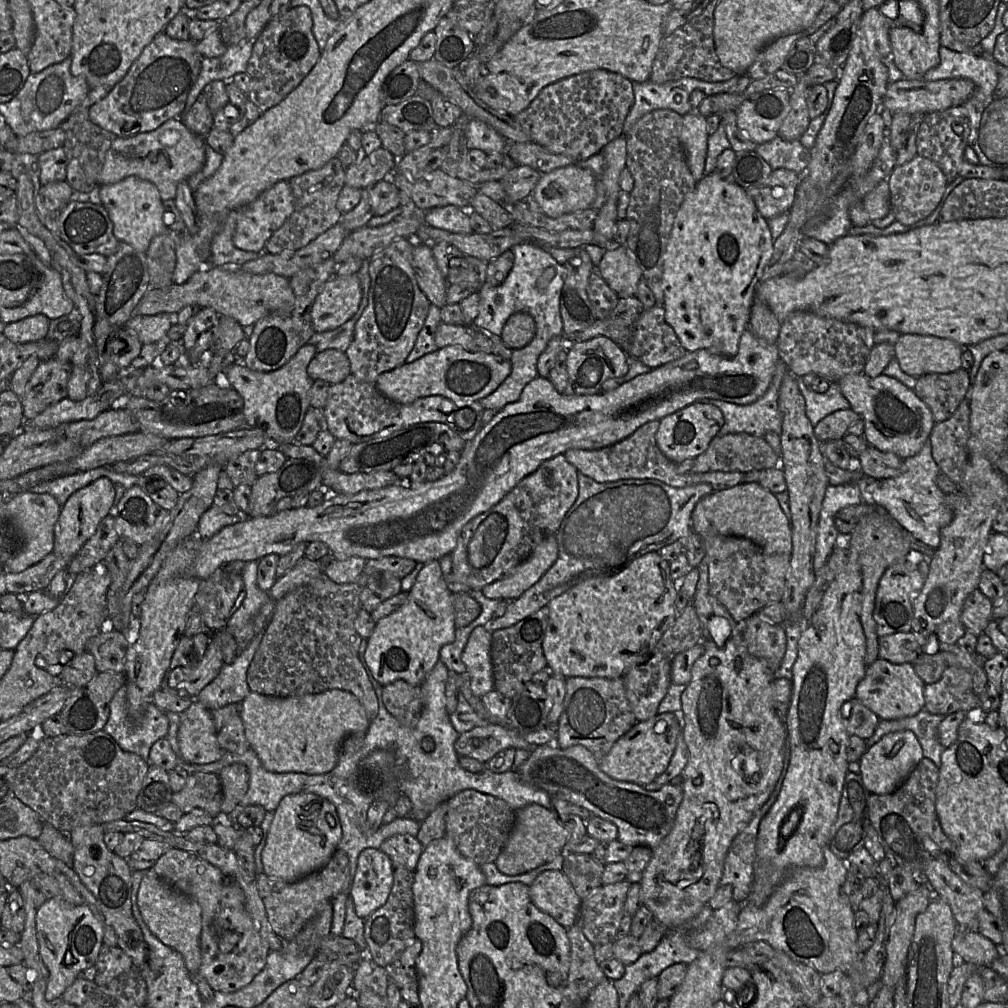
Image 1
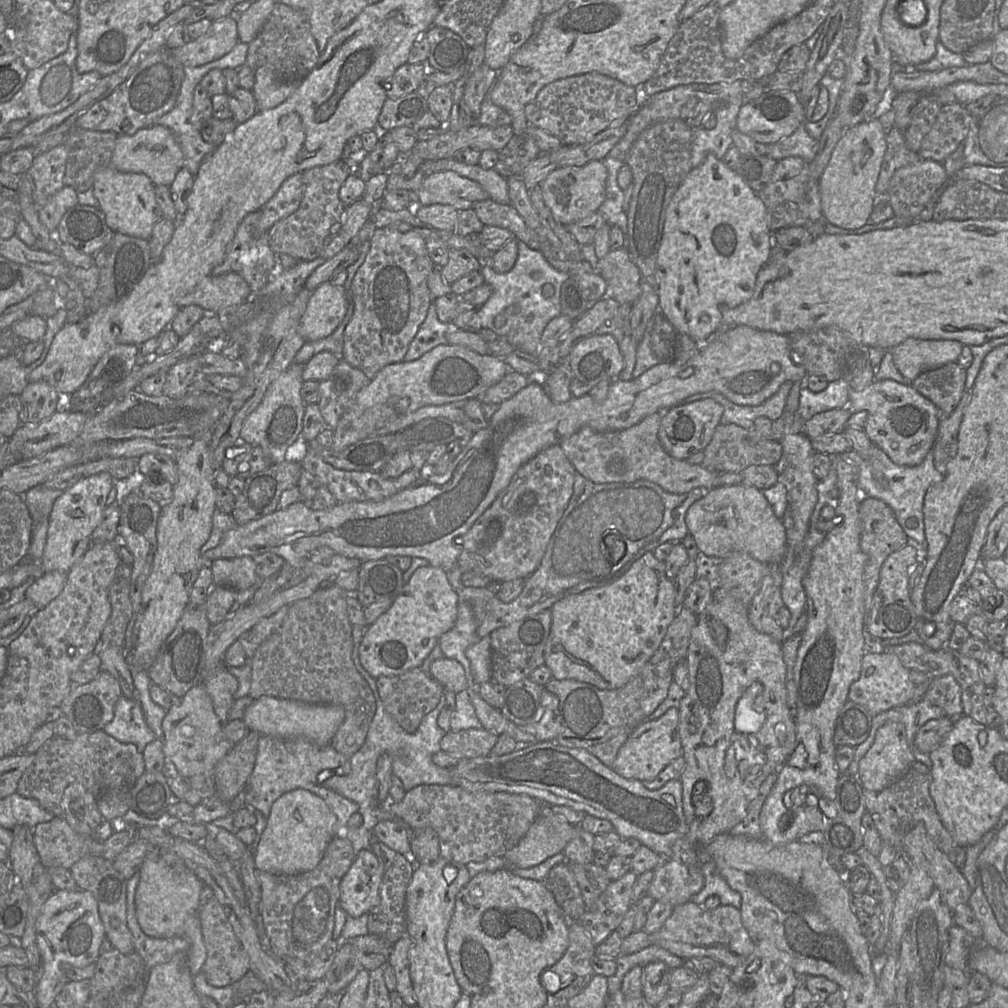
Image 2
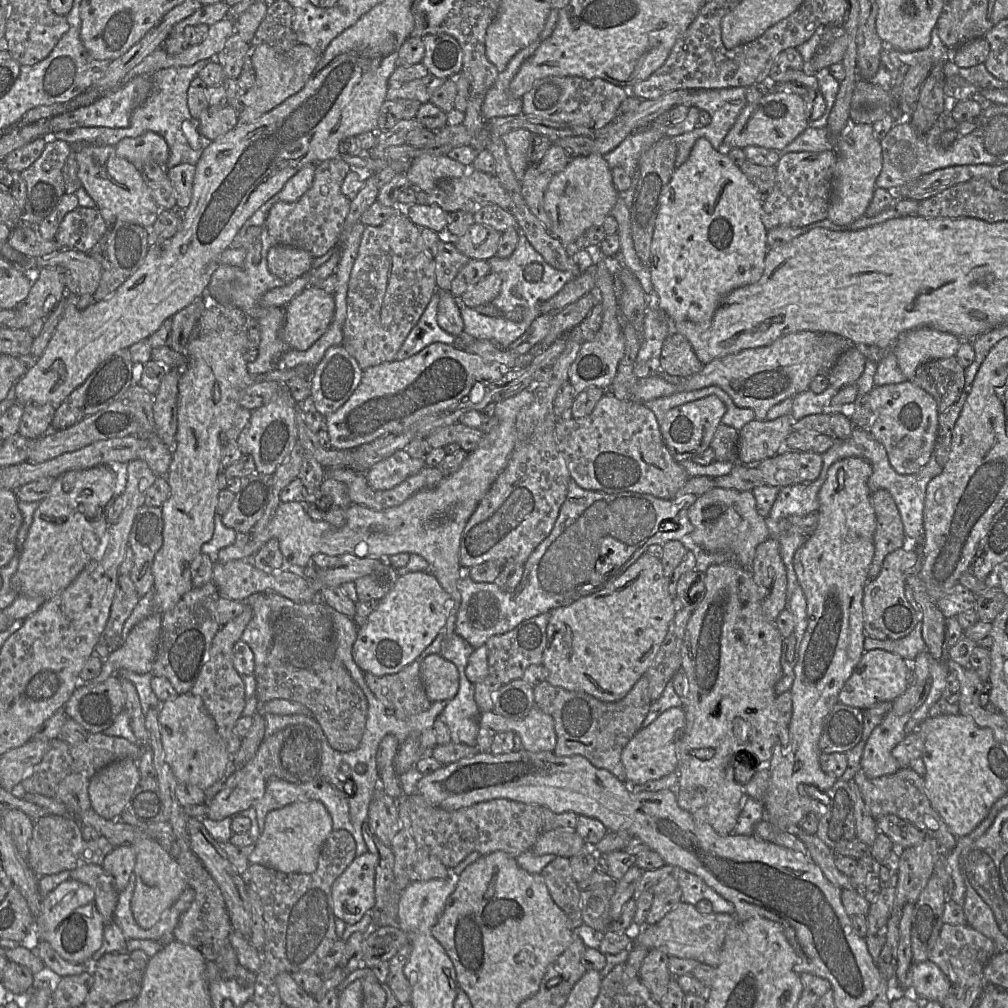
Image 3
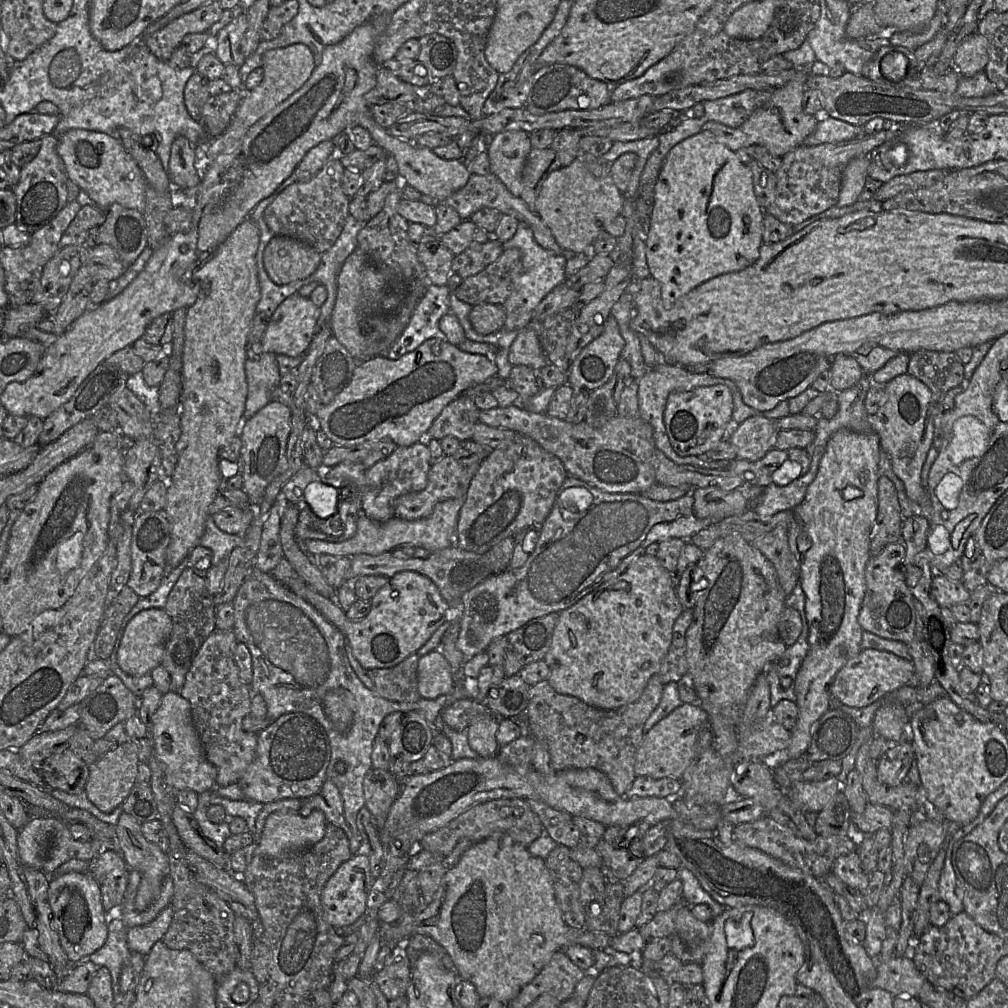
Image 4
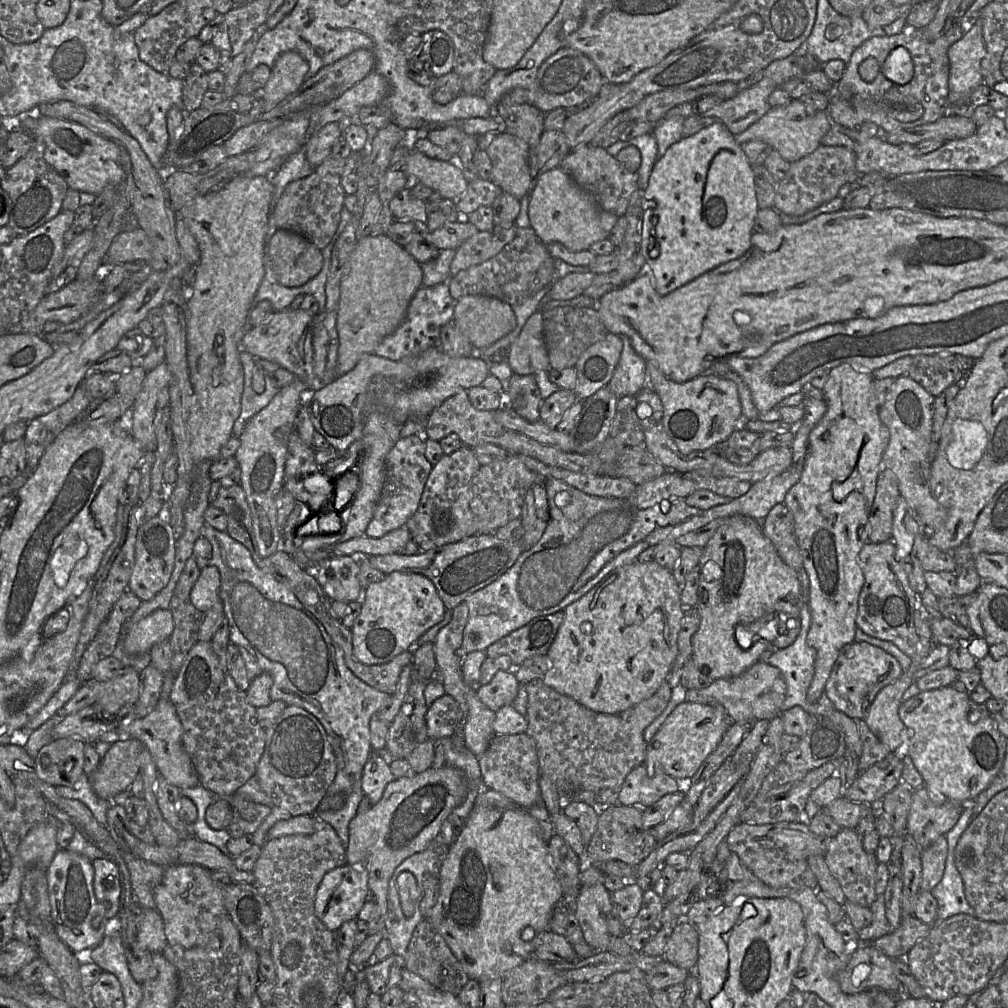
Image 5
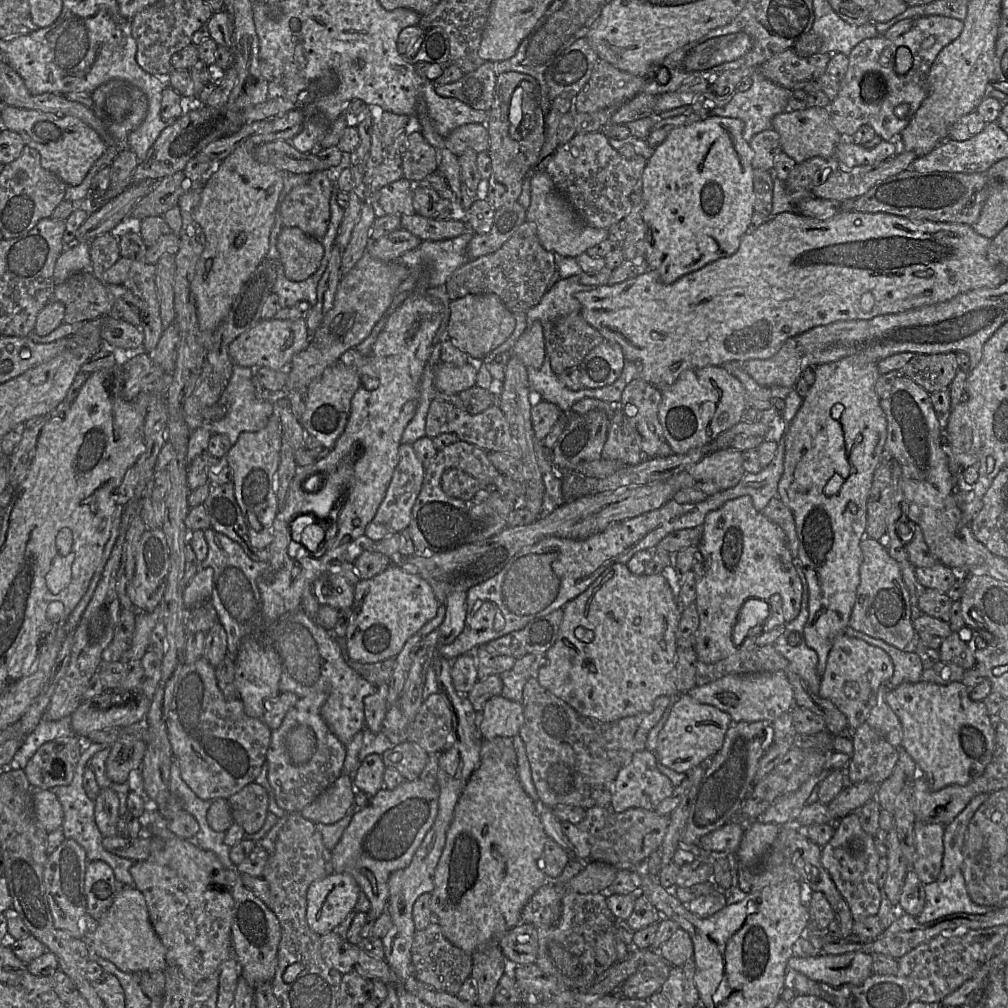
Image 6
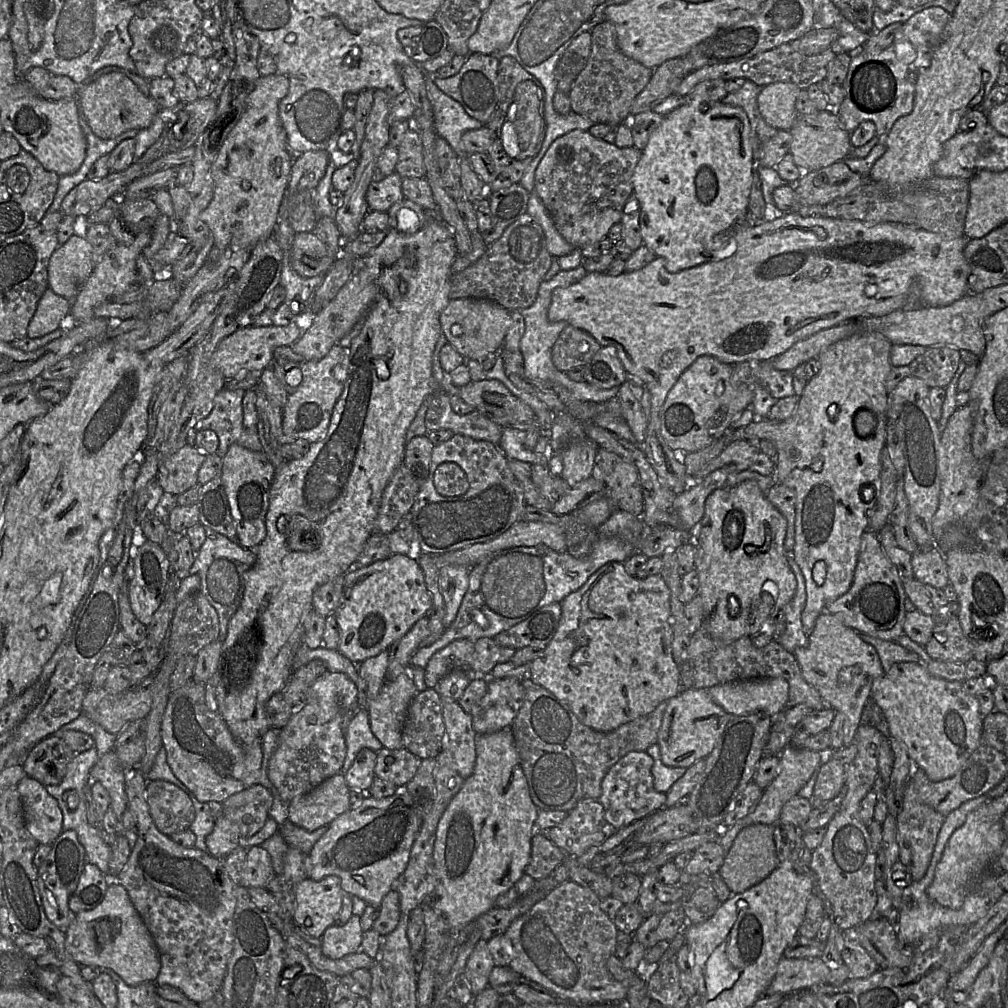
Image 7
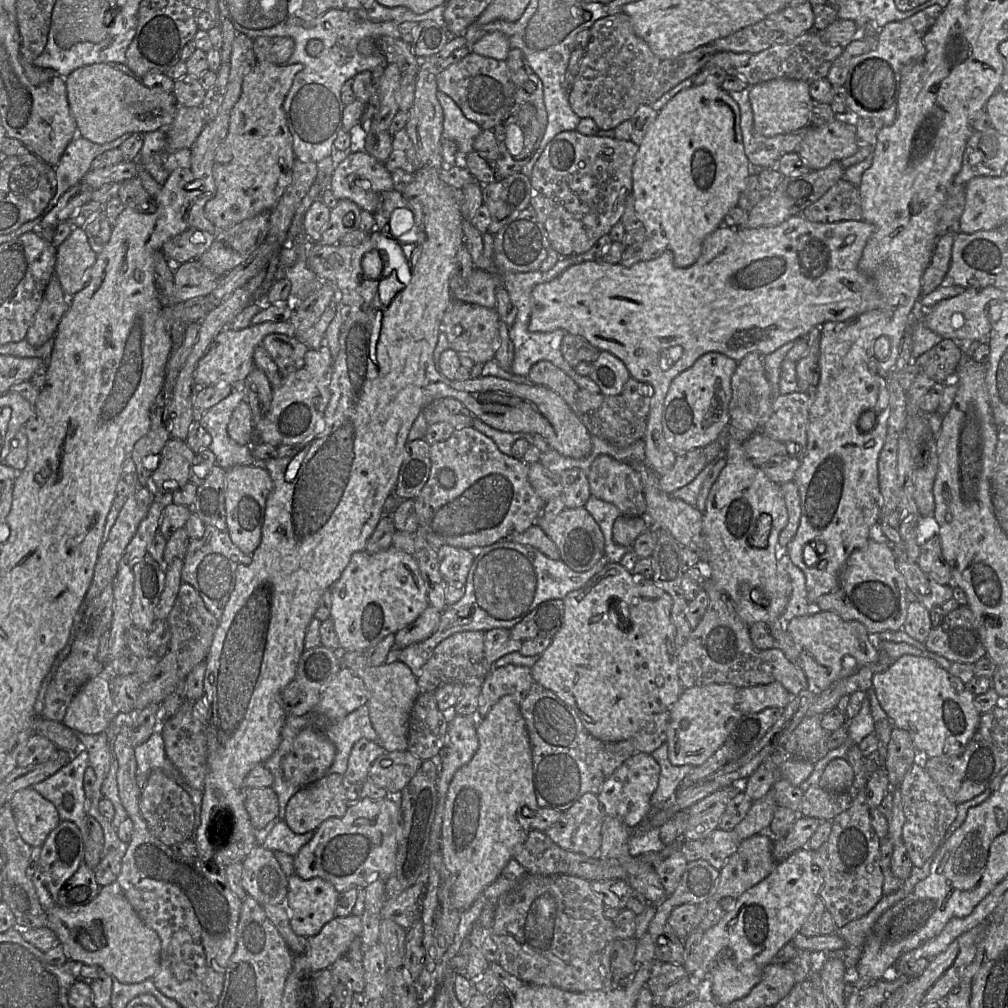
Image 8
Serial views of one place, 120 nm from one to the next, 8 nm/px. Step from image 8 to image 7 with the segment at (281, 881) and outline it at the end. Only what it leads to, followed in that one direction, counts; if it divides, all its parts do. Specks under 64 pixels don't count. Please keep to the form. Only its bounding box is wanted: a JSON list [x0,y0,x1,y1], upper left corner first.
[241,846,276,888]

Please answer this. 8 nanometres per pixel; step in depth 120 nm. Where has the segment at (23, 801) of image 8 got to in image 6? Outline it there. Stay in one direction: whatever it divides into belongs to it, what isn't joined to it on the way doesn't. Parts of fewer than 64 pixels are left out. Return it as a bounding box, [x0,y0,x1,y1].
[33,789,64,833]

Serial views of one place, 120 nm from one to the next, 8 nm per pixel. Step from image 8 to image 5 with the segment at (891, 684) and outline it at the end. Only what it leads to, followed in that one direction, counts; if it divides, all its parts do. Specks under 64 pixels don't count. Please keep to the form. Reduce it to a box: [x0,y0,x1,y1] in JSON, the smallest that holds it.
[898,686,1005,805]

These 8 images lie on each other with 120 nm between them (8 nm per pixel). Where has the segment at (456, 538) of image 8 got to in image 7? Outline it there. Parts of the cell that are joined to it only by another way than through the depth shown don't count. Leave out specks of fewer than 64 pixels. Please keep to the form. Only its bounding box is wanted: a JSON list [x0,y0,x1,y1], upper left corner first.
[410,434,525,554]

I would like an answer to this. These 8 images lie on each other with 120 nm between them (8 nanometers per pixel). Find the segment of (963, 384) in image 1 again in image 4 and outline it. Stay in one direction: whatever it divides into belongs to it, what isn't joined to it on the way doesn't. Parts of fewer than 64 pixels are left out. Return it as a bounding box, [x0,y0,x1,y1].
[907,350,964,404]

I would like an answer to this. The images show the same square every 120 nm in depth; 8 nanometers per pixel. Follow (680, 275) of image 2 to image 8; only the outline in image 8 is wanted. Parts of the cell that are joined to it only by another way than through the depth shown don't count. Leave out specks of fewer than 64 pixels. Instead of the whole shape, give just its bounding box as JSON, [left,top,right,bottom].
[631,82,750,267]

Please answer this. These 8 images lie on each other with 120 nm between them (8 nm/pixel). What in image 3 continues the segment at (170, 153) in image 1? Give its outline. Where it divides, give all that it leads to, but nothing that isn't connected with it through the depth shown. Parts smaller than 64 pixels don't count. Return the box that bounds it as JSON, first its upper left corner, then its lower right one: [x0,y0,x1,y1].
[115,131,170,173]

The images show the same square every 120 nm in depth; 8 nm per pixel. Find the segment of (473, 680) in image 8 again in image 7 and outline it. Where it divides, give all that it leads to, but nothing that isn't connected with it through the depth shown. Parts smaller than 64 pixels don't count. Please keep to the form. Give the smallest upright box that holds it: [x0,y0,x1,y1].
[424,638,475,688]

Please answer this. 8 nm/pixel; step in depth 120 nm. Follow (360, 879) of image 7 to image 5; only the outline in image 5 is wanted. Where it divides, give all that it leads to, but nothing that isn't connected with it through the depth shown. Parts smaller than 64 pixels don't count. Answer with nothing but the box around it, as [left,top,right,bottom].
[346,765,467,935]

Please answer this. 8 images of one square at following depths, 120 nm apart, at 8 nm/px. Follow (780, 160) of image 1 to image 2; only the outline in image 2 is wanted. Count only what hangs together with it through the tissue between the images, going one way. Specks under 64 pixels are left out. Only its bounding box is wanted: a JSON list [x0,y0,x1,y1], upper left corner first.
[767,123,819,163]

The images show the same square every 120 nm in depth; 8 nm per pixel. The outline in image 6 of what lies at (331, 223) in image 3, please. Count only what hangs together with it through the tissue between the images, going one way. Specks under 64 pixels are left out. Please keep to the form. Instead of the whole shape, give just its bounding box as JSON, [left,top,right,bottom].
[281,171,335,239]

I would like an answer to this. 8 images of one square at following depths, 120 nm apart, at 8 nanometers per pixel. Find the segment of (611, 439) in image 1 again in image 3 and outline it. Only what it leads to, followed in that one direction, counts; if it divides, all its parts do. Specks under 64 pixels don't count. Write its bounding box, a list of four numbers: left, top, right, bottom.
[217,332,854,637]

